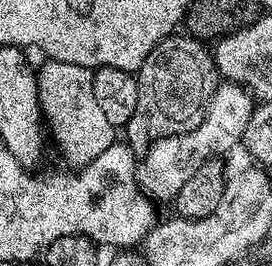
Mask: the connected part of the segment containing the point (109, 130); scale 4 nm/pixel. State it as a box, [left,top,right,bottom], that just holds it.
[37,61,115,168]

